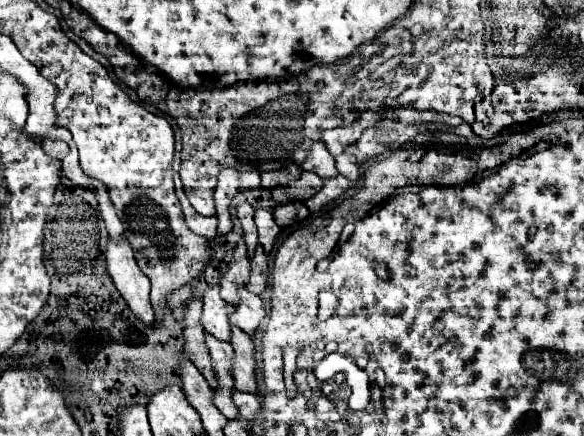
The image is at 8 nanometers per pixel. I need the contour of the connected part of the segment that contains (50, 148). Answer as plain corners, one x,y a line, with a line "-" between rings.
45,138
41,142
43,150
51,156
51,158
57,158
57,160
63,160
67,154
69,154
69,146
63,142
63,140
51,140
51,138

